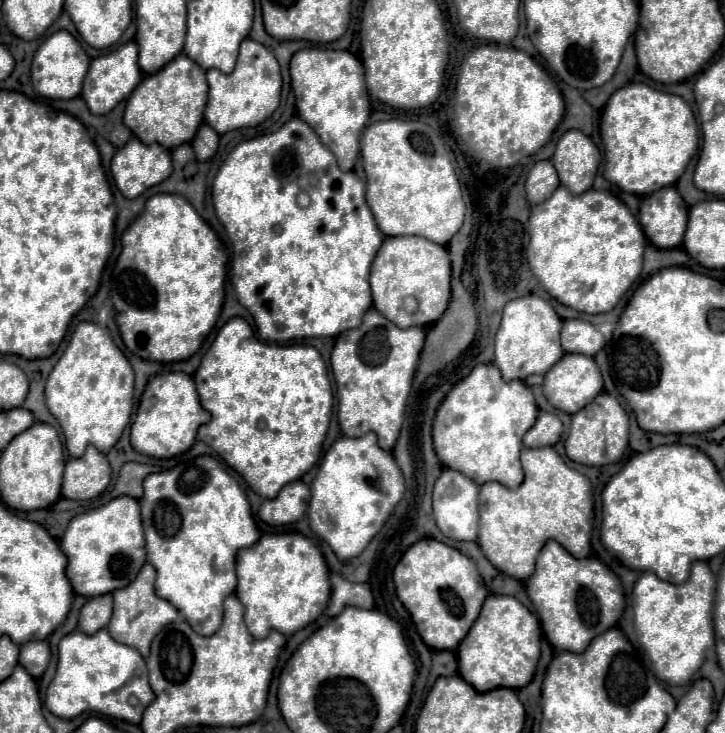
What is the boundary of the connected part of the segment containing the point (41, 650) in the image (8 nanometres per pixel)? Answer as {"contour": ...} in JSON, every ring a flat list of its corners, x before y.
{"contour":[[46,640,26,642,20,646,20,664,32,674,34,678,40,678,48,666,50,660,50,648]]}

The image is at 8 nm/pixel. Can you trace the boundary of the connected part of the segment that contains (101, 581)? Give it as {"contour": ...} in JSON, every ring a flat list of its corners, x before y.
{"contour":[[118,496,100,508,78,514,76,518,70,520,60,540,60,546,68,556,66,574,76,594,90,598,96,594,108,594,128,586,136,578,142,564,146,562,138,500]]}

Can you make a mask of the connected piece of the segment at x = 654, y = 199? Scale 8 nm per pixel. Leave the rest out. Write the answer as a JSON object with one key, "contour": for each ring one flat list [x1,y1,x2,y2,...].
{"contour":[[666,186,644,198,638,220,646,238,656,248,676,248,684,238,688,206,674,186]]}

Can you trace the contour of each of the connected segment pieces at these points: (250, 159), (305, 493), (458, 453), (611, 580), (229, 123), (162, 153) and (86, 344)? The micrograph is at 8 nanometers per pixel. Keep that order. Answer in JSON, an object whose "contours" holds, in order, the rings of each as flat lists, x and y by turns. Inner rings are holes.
{"contours":[[[298,116,290,118,280,130,254,138,254,140,246,140,240,142,224,160,224,164,220,166,214,184,212,184,212,202,216,208,216,216,222,222,222,226,226,228,226,234,232,242,232,252,234,252,234,260,232,260,232,286,236,292,238,302,248,308,248,312,254,316,256,328,258,328,258,336,262,340,268,342,284,342,292,341,299,338,320,338,320,336,338,336,344,330,350,328,358,328,362,322,362,314,372,306,372,294,370,294,370,284,368,284,368,274,370,274,370,264,382,244,382,234,376,228,376,222,372,218,372,212,368,210,366,198,366,184,350,170,350,172,342,172,336,164,334,154,320,142,320,138,314,134,314,130],[300,190,306,190,312,198,308,208,300,208,296,204,296,196]],[[302,480,290,482,280,490,280,494,272,500,264,500,260,506,260,520,266,524,292,524,296,522,308,508,310,490]],[[478,364,438,406,432,426,434,450,446,468,462,472,476,484,494,480,508,488,518,488,524,480,520,466,522,436,536,416,538,408,532,390,522,380,504,382,494,364]],[[548,540,536,558,536,570,526,582,546,640,556,650,584,652,596,634,612,628,624,610,622,584,618,576,598,558,574,558,558,542]],[[244,38,244,42,240,44,238,62,232,74,222,74,220,70,208,70,206,78,210,92,204,118,218,134,226,134,230,130,244,126,258,126,280,104,280,90,282,90,280,66,274,54,252,38]],[[130,138,112,158,110,172,118,190,126,198,136,198,146,188,160,184,170,176,170,152,160,144,146,146,138,138]],[[80,322,58,364,46,380,46,406,58,420,66,450,80,458,88,444,108,452,130,422,134,398,134,370,120,348,112,342,108,328,92,322]]]}

